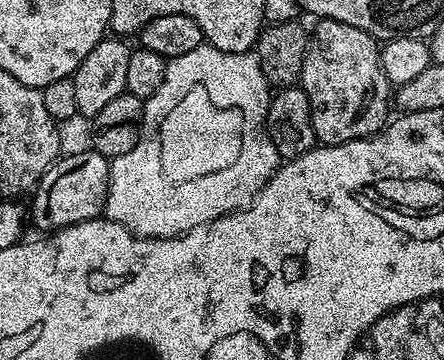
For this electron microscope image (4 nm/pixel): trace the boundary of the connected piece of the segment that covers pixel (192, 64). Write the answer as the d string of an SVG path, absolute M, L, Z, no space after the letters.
M204 44L193 48L193 52L185 52L185 56L170 59L164 68L164 82L153 92L151 98L146 99L143 103L143 129L139 131L137 144L129 152L110 159L106 217L121 224L127 230L132 230L140 238L178 238L181 234L188 234L193 228L207 226L221 216L250 206L255 195L261 192L263 185L275 175L275 171L281 165L277 148L273 148L267 135L267 113L271 103L272 90L273 87L268 82L265 72L261 72L259 57L254 52L245 54L221 52L217 48Z

